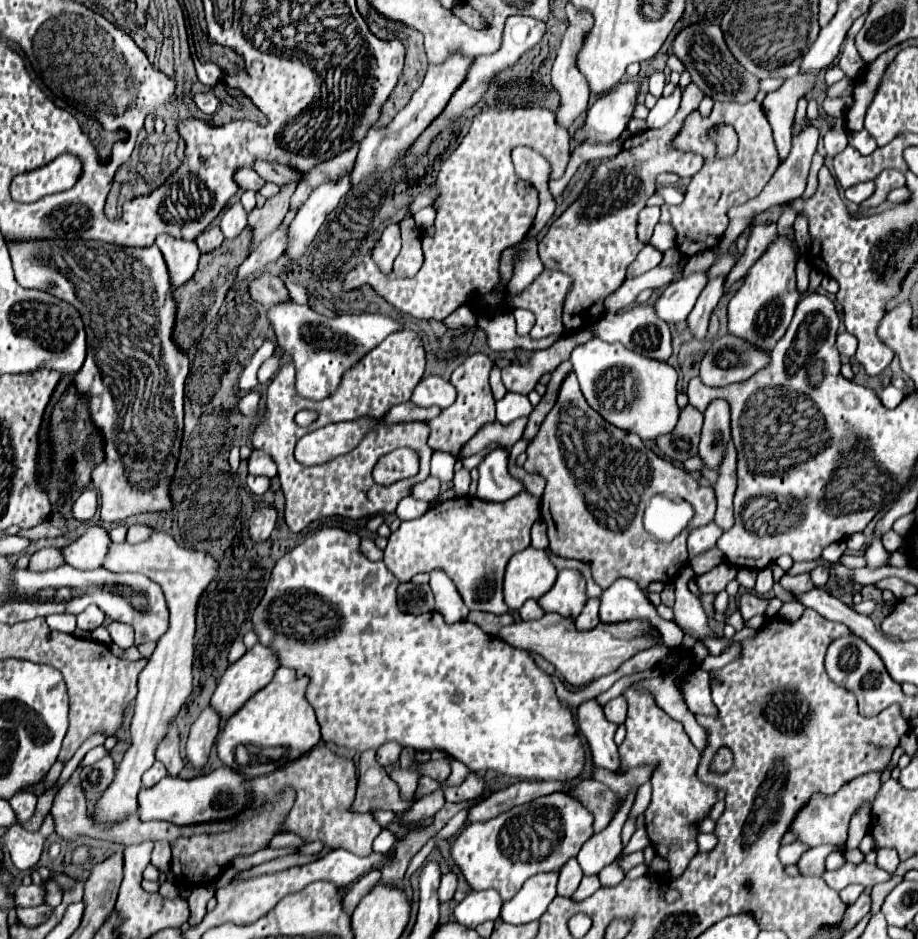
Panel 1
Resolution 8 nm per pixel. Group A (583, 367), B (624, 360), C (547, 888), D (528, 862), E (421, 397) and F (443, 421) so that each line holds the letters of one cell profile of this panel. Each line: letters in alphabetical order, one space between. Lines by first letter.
A B
C
D
E
F

